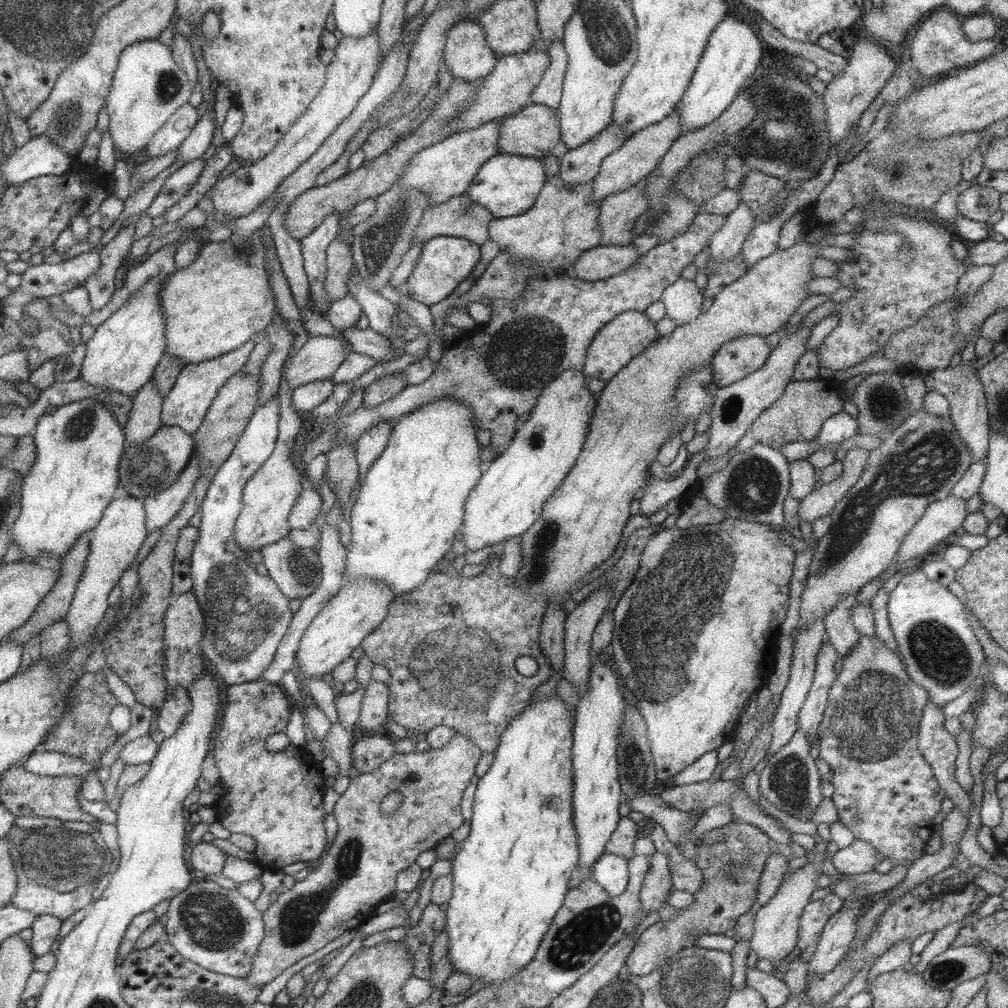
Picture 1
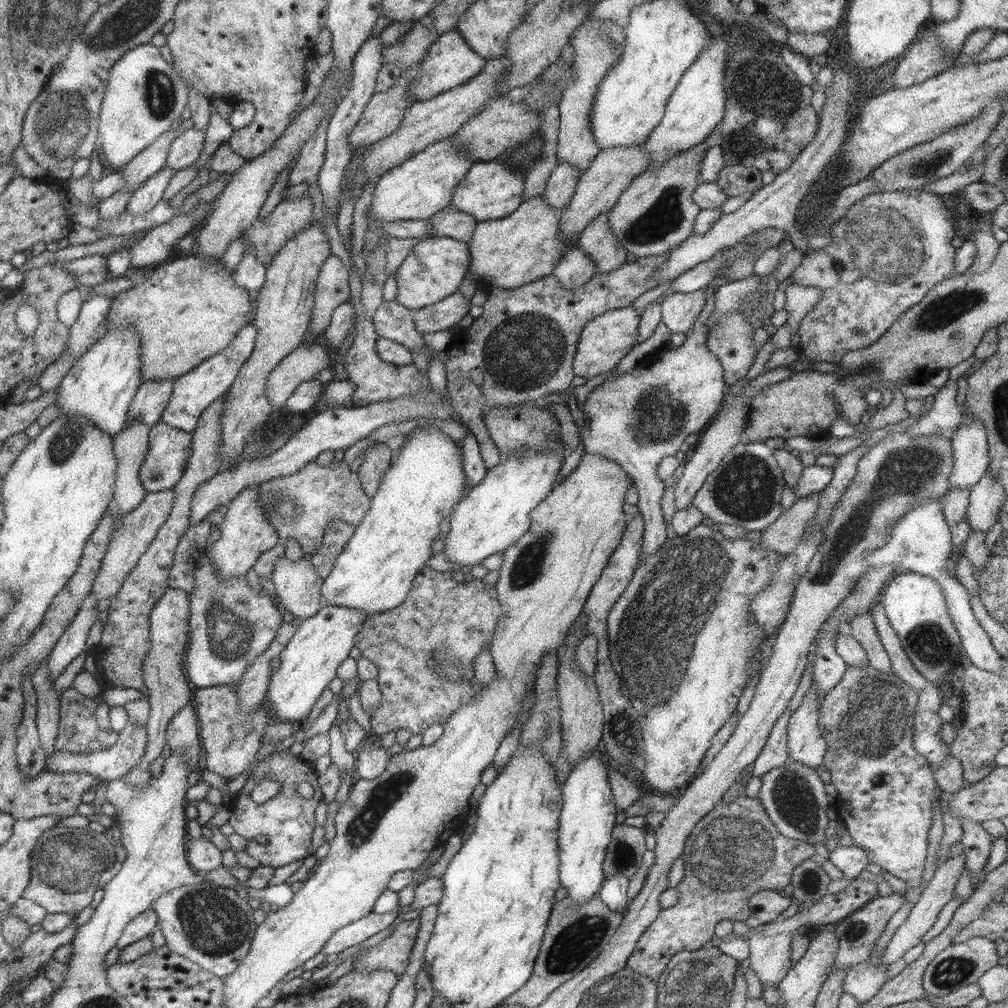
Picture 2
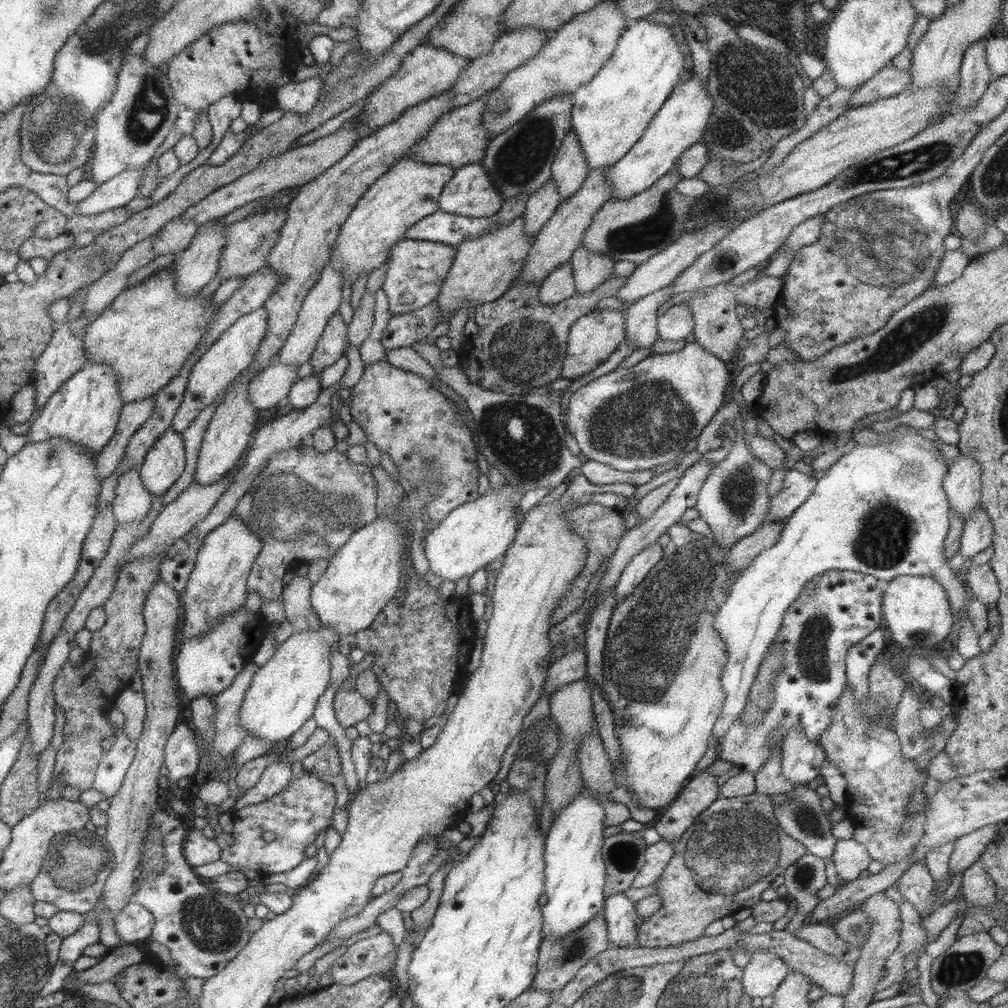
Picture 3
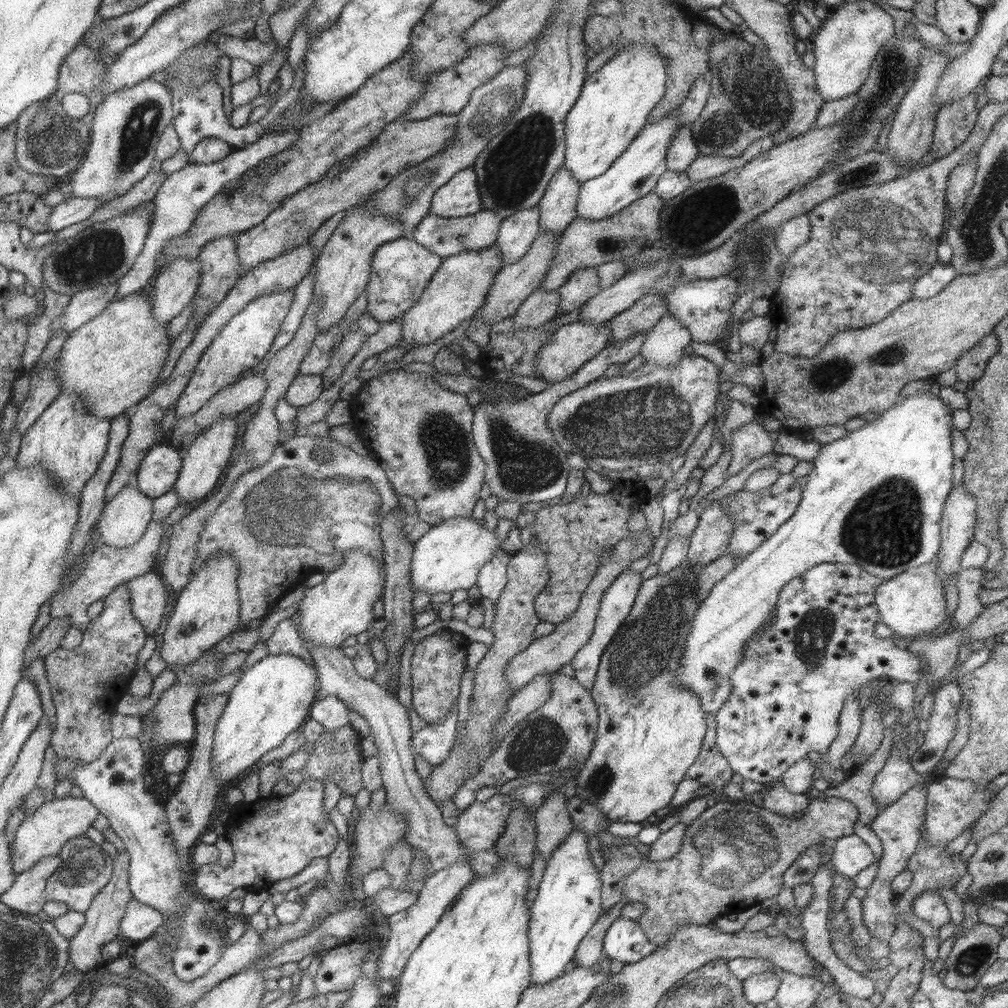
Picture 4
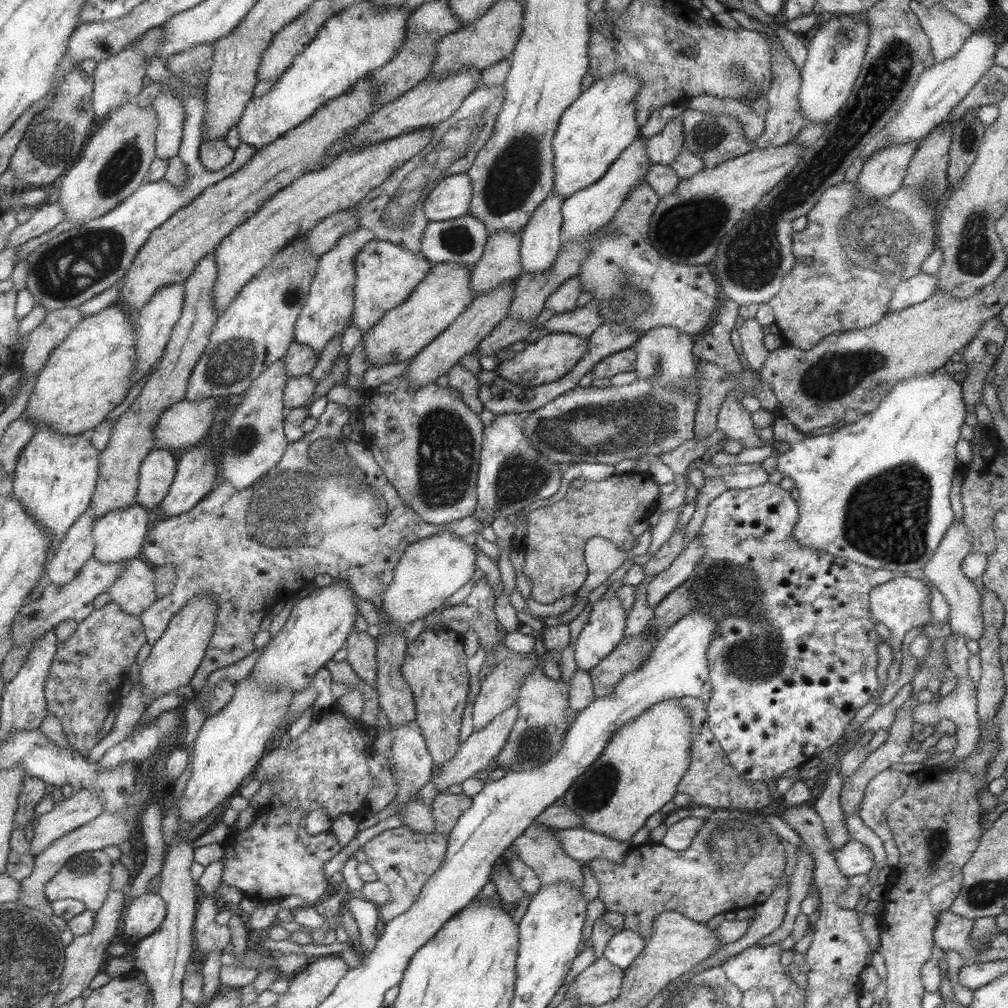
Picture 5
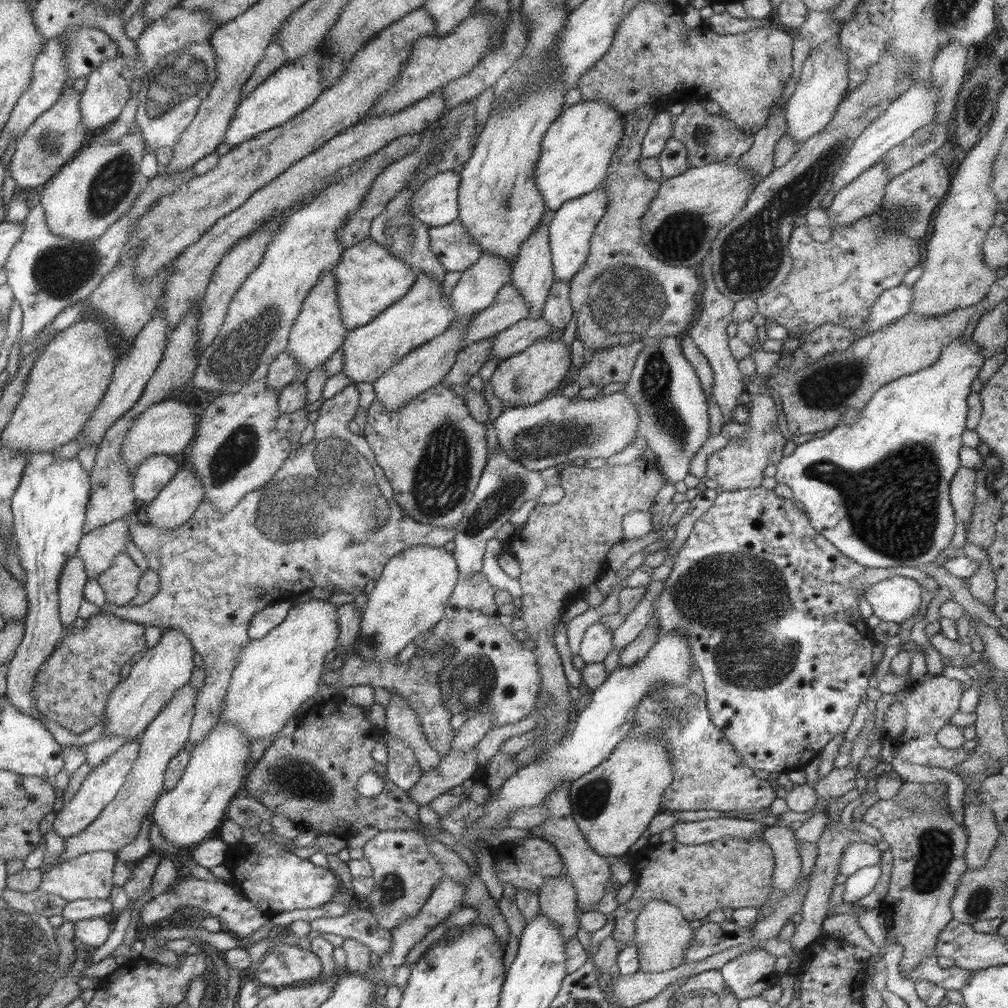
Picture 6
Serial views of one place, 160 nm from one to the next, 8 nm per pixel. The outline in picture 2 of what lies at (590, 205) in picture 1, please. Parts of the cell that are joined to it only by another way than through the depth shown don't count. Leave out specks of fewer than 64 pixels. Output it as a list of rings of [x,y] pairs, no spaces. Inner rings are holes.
[[[541,192],[525,199],[511,214],[476,223],[469,247],[469,281],[483,286],[487,293],[518,288],[551,275],[565,254],[560,235],[560,214],[564,208],[550,207]]]

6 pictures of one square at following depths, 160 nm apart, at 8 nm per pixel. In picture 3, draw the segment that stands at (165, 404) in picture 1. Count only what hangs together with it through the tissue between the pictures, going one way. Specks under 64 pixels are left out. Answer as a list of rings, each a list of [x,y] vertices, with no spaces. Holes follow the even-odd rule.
[[[263,306],[235,321],[229,329],[226,329],[205,352],[197,359],[197,362],[190,368],[188,374],[187,388],[183,394],[183,400],[172,418],[172,426],[177,432],[183,432],[193,422],[193,419],[207,407],[219,392],[225,389],[238,374],[248,367],[253,358],[257,345],[265,338],[267,332],[267,313]]]

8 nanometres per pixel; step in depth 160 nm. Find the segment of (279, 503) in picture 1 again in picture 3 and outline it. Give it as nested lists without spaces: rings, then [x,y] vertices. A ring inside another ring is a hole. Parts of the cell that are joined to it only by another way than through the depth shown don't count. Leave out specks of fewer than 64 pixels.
[[[229,515],[205,536],[203,544],[197,551],[196,561],[186,587],[179,594],[182,614],[177,636],[178,644],[205,632],[205,629],[212,627],[212,624],[223,615],[244,604],[248,593],[246,580],[262,547],[261,540],[249,530],[243,519]]]

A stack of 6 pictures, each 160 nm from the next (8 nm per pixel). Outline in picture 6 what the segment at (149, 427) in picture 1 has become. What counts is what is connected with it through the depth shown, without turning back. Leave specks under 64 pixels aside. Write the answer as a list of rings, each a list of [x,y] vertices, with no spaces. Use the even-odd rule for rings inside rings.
[[[117,519],[83,534],[76,553],[83,561],[88,579],[96,579],[120,552],[125,552],[129,539],[129,525],[125,519]]]

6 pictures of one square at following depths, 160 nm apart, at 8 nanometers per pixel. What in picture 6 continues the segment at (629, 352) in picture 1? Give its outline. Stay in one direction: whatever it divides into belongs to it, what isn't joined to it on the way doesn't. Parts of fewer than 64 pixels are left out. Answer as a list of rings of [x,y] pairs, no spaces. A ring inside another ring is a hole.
[[[558,339],[533,342],[525,350],[501,359],[490,376],[494,396],[509,407],[522,407],[541,402],[568,374],[570,354],[570,346]]]

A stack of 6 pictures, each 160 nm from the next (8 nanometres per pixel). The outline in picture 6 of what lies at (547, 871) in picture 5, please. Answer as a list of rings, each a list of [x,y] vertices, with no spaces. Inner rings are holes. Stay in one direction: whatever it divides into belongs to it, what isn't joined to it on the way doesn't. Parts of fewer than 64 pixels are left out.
[[[564,874],[547,878],[538,891],[538,905],[541,914],[558,926],[564,941],[574,942],[578,918],[575,917],[576,894],[569,878]]]

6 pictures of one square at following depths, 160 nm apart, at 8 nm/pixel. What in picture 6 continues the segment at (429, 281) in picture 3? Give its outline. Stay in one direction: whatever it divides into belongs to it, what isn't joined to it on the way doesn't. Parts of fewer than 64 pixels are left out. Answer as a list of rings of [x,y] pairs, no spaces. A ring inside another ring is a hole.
[[[369,235],[361,242],[343,249],[340,259],[333,276],[337,282],[335,296],[339,304],[341,324],[347,331],[369,323],[385,308],[391,307],[409,291],[416,280],[409,265],[397,260],[397,257],[393,257]]]

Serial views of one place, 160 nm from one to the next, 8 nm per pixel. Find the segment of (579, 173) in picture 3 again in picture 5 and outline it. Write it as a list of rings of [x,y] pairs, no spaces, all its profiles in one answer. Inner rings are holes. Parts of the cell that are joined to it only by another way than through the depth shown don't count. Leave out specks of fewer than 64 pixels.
[[[552,190],[537,205],[537,208],[531,213],[529,220],[522,228],[519,262],[523,274],[543,274],[543,272],[549,272],[549,268],[551,268],[553,262],[555,262],[555,257],[561,252],[562,242],[560,241],[560,236],[562,214],[560,208],[563,201],[564,198]]]

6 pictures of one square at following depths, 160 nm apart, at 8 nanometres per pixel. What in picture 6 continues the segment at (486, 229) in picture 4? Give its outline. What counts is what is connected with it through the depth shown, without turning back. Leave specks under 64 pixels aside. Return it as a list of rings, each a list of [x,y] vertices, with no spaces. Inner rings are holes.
[[[459,219],[452,220],[443,226],[428,227],[428,247],[446,273],[453,271],[463,273],[481,256],[480,246],[470,237]]]

